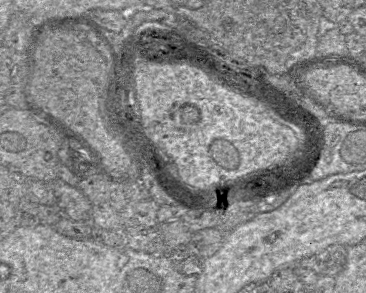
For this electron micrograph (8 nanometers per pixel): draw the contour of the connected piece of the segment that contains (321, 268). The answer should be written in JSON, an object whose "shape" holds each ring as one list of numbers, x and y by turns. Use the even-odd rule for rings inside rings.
{"shape":[[335,244,320,253,301,259,297,265,310,269,316,274,336,277,346,263,347,246]]}

